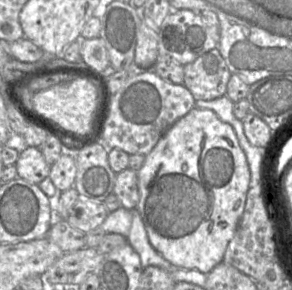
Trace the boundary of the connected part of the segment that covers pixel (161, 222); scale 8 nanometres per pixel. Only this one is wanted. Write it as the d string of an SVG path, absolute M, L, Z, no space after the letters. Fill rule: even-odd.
M194 107L185 116L177 120L160 138L153 150L146 155L143 166L137 171L139 203L136 207L143 220L148 239L154 249L165 258L171 266L183 269L196 269L204 274L211 272L223 261L229 242L235 235L238 224L245 210L246 198L250 188L251 172L246 155L241 148L232 126L223 122L212 110Z

